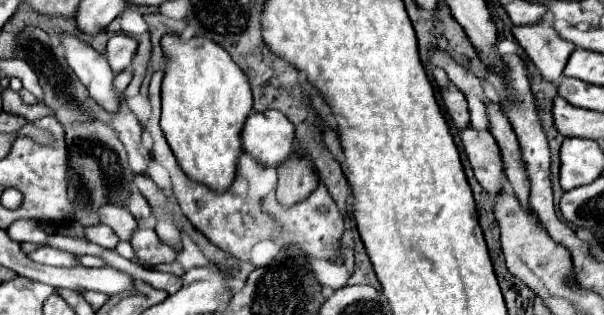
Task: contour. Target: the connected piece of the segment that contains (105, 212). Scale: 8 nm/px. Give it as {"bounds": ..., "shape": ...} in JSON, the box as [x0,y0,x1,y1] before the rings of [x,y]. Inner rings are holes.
{"bounds":[100,204,138,240],"shape":[[[106,204],[100,208],[100,220],[102,224],[108,224],[120,240],[130,240],[132,232],[136,232],[138,222],[134,220],[134,216],[122,208],[122,206],[114,206],[114,204]]]}

